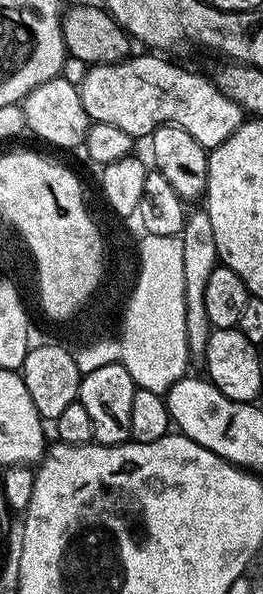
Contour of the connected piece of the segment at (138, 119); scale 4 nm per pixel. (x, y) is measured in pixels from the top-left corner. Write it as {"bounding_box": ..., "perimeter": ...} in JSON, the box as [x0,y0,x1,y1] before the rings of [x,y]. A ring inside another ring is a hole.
{"bounding_box":[78,52,245,152],"perimeter":[[[155,52],[136,53],[128,56],[122,62],[105,64],[100,62],[92,65],[91,70],[84,76],[83,82],[78,83],[81,104],[85,108],[91,122],[113,124],[113,128],[121,128],[121,132],[129,132],[129,136],[136,140],[146,139],[154,130],[162,126],[180,126],[193,136],[193,140],[201,143],[208,152],[220,146],[237,128],[245,121],[245,112],[221,88],[216,86],[210,77],[203,74],[194,74],[175,62],[170,62],[170,57],[160,56]]]}

